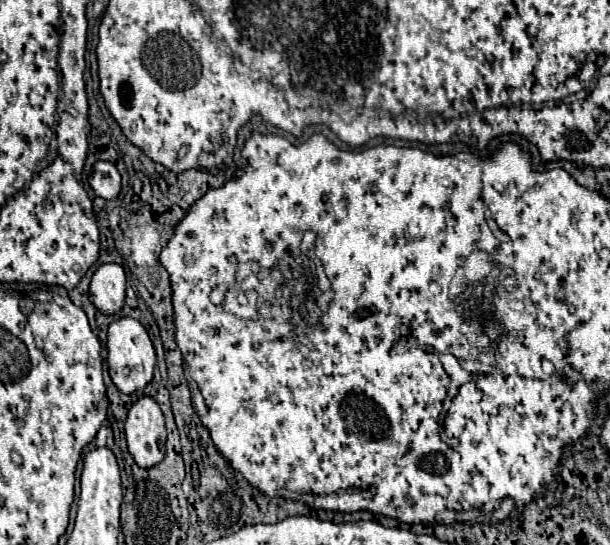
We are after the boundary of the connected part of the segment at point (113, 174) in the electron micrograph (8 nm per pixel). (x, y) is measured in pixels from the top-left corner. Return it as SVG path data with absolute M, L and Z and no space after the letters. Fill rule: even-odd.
M103 160L95 162L93 172L89 176L89 186L93 188L95 196L99 196L99 198L105 198L105 200L117 198L117 194L121 190L121 176L119 176L115 164L103 162Z

